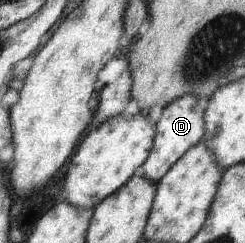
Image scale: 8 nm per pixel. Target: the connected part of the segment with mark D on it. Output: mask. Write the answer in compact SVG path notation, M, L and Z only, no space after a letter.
M194 94L179 97L163 109L156 127L155 147L152 148L151 156L144 162L143 167L138 169L138 174L158 185L190 148L203 141L204 134L207 132L205 105L201 104L200 97Z

